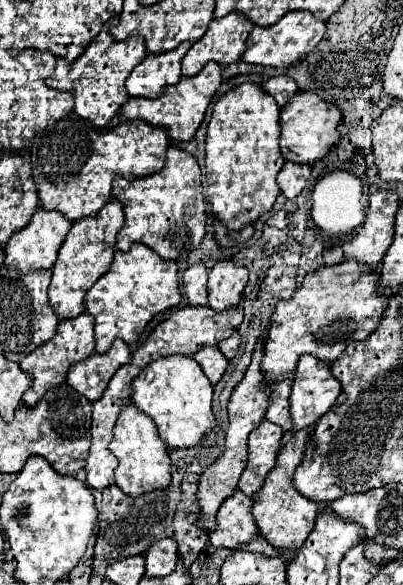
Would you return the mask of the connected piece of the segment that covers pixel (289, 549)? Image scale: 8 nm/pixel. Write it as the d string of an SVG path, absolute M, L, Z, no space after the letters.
M302 429L298 433L292 433L286 439L284 447L280 449L280 455L276 457L274 469L266 475L266 481L264 481L262 489L256 493L254 505L250 509L252 517L254 517L254 523L258 527L258 535L262 535L272 547L282 551L282 555L288 561L294 559L294 555L298 553L298 549L306 541L308 533L314 527L314 519L320 511L320 507L316 503L310 503L310 499L300 495L292 485L294 469L298 467L298 463L302 459L302 453L306 449L306 443L310 441L310 433L312 433L312 429Z

